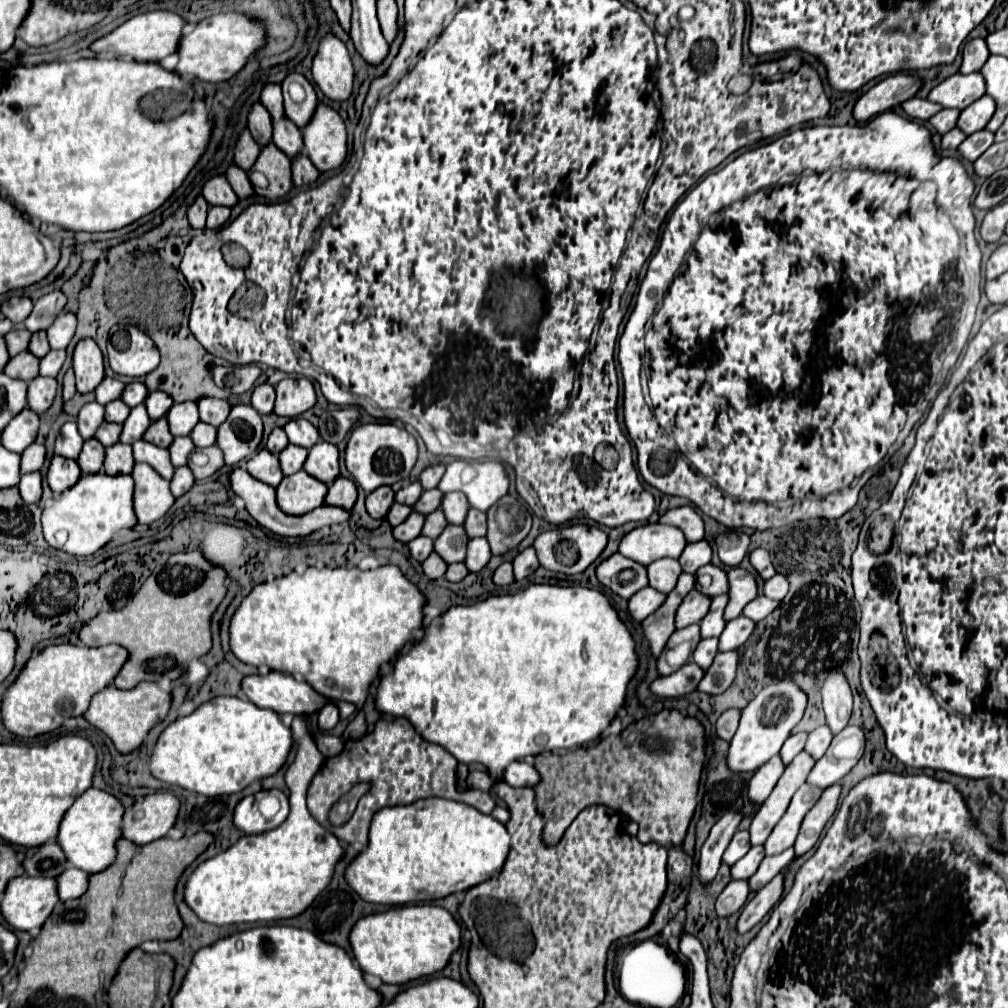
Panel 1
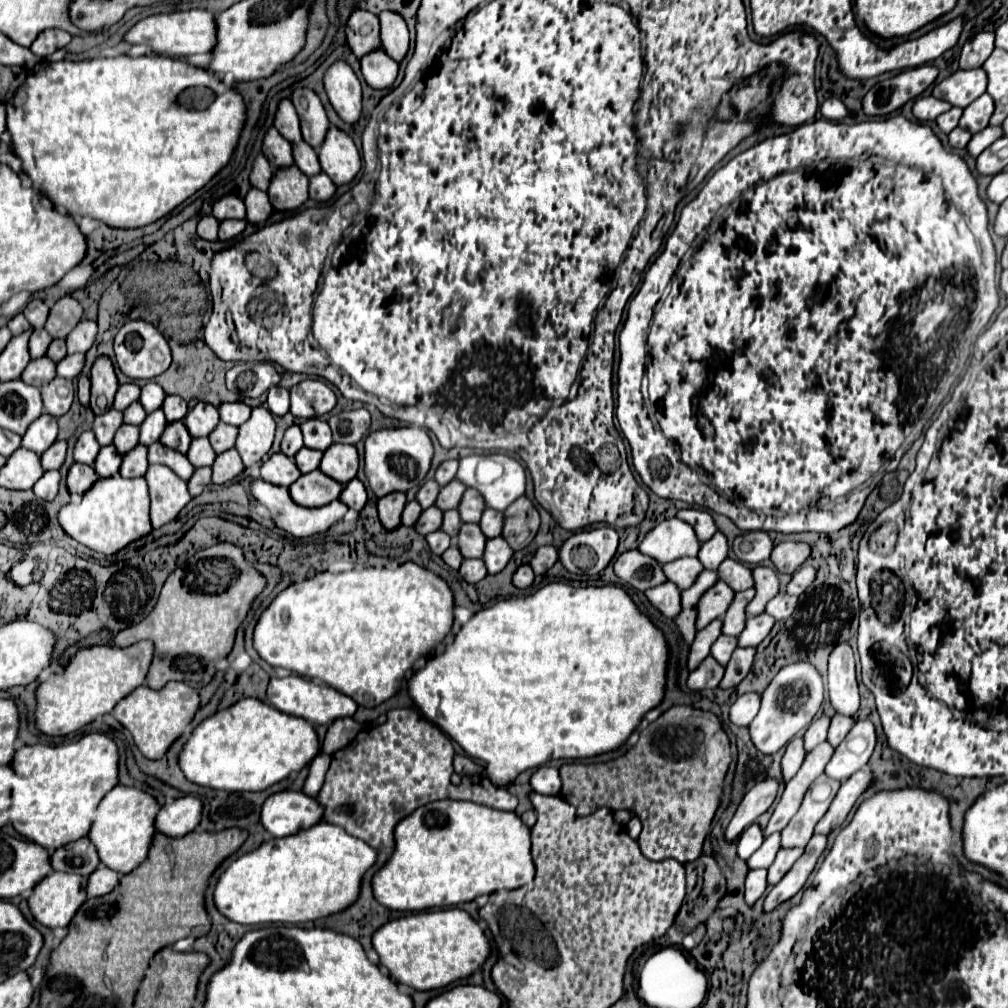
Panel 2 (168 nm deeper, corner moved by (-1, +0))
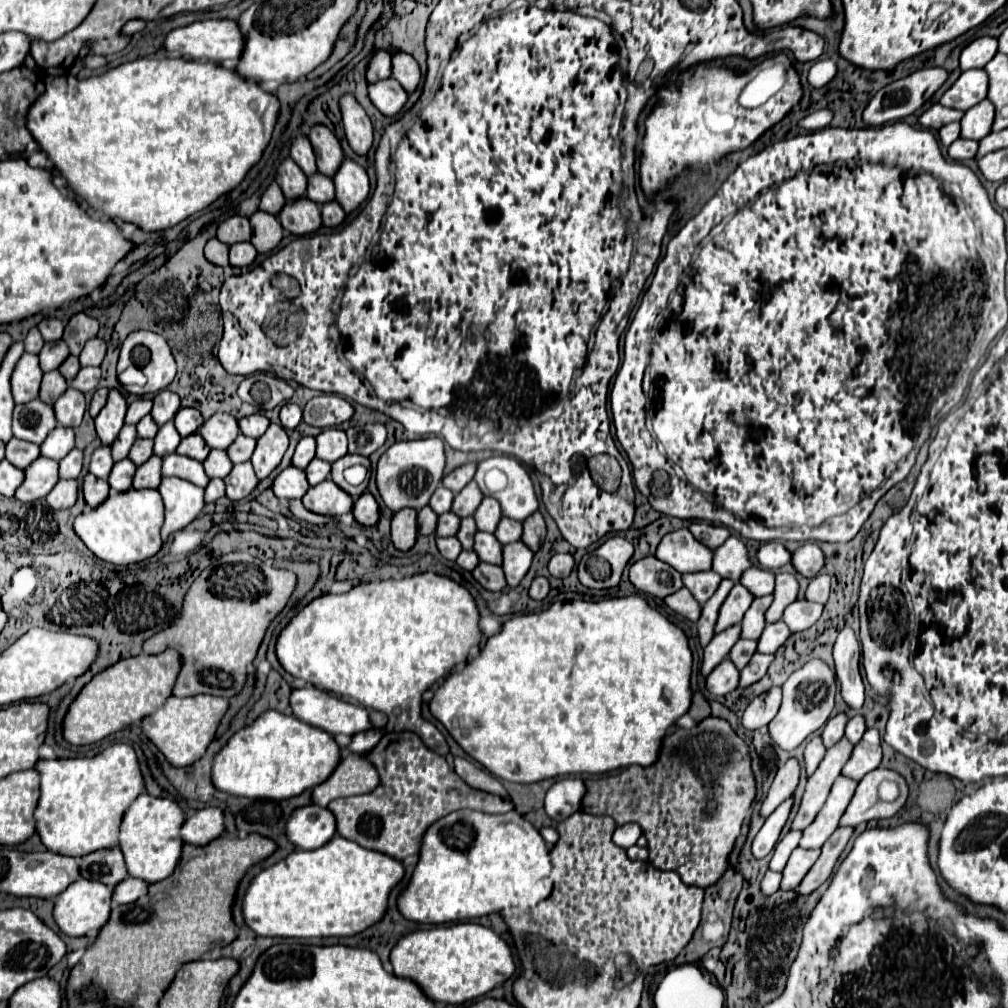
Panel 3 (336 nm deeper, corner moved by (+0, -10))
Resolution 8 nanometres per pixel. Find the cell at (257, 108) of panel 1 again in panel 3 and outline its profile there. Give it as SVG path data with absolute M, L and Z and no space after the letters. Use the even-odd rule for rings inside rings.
M284 158L284 162L276 168L276 182L290 202L306 194L306 174L290 158Z

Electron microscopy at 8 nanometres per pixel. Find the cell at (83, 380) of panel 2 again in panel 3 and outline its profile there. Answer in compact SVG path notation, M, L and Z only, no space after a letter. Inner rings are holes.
M98 388L96 392L94 392L94 396L92 396L92 400L90 400L90 408L88 408L88 412L90 412L90 416L94 418L98 412L100 412L100 408L104 406L104 402L106 402L106 388Z

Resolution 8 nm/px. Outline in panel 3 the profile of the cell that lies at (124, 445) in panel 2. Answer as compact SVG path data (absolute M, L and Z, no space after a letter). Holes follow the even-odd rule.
M136 438L136 442L132 444L132 448L130 448L130 452L128 452L128 458L136 464L136 466L140 466L142 462L146 462L146 458L150 458L152 456L152 440L142 440L142 438Z

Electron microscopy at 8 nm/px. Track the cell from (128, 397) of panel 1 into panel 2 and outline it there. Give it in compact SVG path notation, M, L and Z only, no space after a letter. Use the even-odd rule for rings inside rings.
M149 382L143 386L143 392L141 392L141 404L143 408L147 408L147 412L155 412L161 408L163 400L165 400L165 390L157 384L157 382Z

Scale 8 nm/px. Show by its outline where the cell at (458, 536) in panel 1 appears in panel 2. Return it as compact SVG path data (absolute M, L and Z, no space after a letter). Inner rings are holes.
M463 524L459 532L459 548L465 558L481 558L487 538L483 536L479 524Z

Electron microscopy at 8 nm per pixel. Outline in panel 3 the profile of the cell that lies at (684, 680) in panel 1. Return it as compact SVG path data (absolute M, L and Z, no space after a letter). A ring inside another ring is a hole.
M722 660L706 678L706 690L714 696L724 696L738 686L738 670L730 660Z

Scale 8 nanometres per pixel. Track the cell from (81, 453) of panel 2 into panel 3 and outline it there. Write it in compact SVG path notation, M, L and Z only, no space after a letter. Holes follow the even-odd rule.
M100 446L92 452L92 458L90 458L90 464L88 464L88 472L94 474L96 478L102 478L106 480L108 474L110 474L110 466L114 464L112 456L110 456L110 448L108 446Z

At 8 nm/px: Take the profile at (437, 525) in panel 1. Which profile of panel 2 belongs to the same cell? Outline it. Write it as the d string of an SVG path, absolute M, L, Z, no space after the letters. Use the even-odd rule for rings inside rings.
M447 510L445 516L443 516L443 526L441 530L445 530L451 538L455 538L459 534L459 528L461 528L461 516L459 516L459 510Z

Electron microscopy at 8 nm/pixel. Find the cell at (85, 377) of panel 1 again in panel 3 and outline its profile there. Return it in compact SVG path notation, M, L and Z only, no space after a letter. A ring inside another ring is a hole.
M110 388L108 390L108 400L106 406L100 410L100 414L94 418L96 424L96 432L98 438L108 446L110 442L114 442L114 438L118 436L118 430L124 424L124 414L126 414L126 400L124 396L116 390Z

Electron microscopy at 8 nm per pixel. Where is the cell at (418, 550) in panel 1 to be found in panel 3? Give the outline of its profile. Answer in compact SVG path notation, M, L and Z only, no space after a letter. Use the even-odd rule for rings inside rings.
M436 538L436 544L438 544L440 554L446 560L456 560L458 554L462 552L462 546L460 546L460 542L456 538Z

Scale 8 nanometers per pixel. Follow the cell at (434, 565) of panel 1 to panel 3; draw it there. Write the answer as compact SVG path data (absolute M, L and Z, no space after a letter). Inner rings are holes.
M462 550L460 556L456 558L456 564L462 568L462 570L472 570L476 564L478 564L478 556L474 556L472 550Z

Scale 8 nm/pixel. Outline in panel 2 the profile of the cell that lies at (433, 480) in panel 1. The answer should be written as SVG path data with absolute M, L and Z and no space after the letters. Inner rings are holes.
M445 460L439 468L437 468L437 472L435 472L435 480L439 482L439 486L445 486L445 484L449 484L453 478L455 478L455 472L457 472L457 460Z

